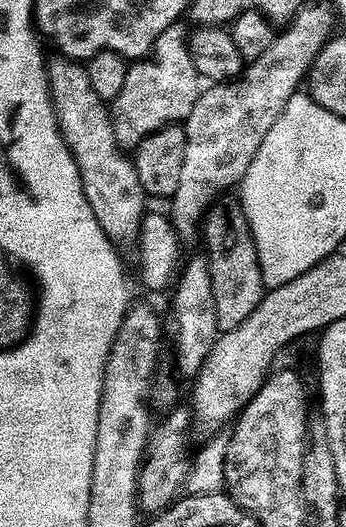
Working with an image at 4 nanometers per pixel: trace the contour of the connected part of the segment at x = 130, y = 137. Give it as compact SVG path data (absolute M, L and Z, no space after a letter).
M175 23L156 39L151 59L138 59L127 68L124 87L112 102L114 134L123 150L133 151L148 135L165 125L184 123L196 107L204 88L203 78L196 71L196 63L190 54L188 29L182 23Z

